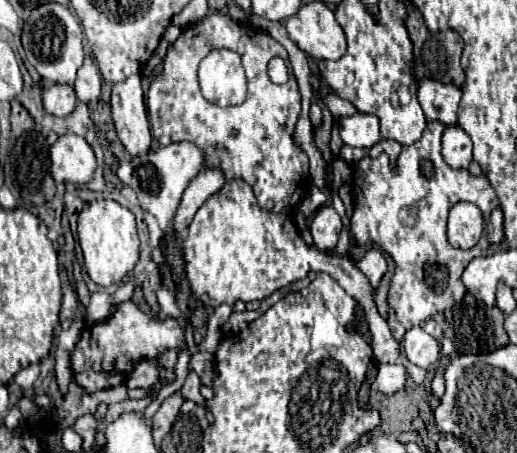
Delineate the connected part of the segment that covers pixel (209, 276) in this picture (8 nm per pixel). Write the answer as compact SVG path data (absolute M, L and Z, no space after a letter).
M241 180L227 182L197 210L183 240L183 262L193 296L203 304L217 306L223 302L233 306L235 300L263 300L275 290L305 278L311 270L327 272L363 308L371 332L375 360L397 362L399 358L399 342L391 336L387 320L377 312L373 298L375 290L367 276L353 264L353 260L349 256L329 256L313 246L307 246L291 218L285 214L269 214L261 210L253 198L253 190L249 190L249 186L245 186Z

